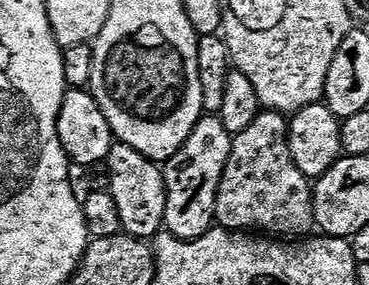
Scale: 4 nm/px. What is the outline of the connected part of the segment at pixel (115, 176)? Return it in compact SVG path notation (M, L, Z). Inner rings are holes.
M122 143L112 144L105 168L111 172L109 192L113 195L113 203L117 203L118 213L121 214L123 233L140 239L154 238L164 228L167 202L167 184L162 168L133 147Z

